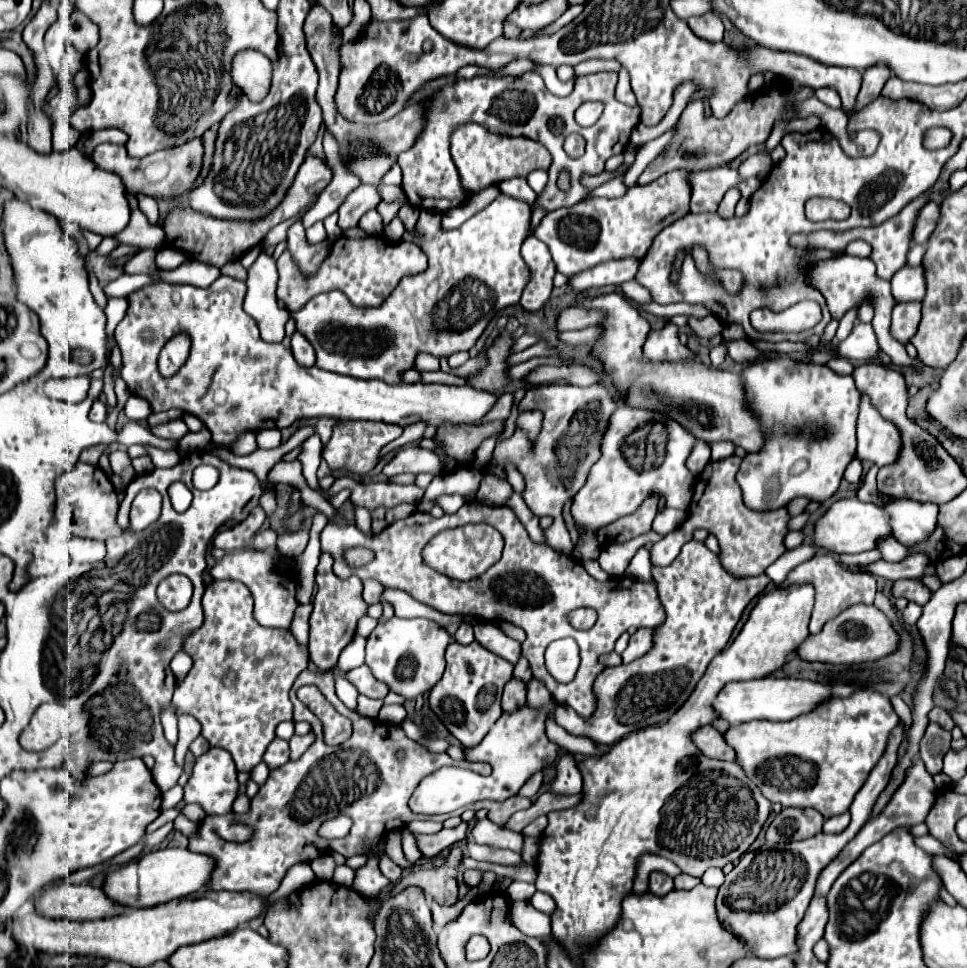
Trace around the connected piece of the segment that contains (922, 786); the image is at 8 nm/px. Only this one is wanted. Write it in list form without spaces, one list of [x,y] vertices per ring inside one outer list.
[[[916,762],[910,770],[908,770],[908,776],[904,780],[904,784],[896,790],[896,794],[892,796],[892,800],[888,802],[888,806],[882,810],[880,816],[872,818],[868,822],[868,826],[864,826],[864,830],[860,830],[860,834],[856,834],[856,838],[852,838],[852,842],[848,842],[848,846],[844,846],[844,850],[820,872],[820,878],[816,882],[816,896],[826,896],[830,886],[834,884],[834,880],[874,842],[878,842],[882,836],[890,834],[894,828],[902,828],[902,826],[916,826],[920,822],[924,822],[926,814],[930,812],[932,808],[932,802],[936,800],[936,786],[934,786],[934,780],[932,776],[926,772],[924,764],[922,762]]]

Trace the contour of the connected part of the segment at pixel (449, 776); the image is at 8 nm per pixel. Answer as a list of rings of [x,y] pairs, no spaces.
[[[528,704],[514,712],[502,712],[502,718],[492,724],[492,730],[488,732],[488,736],[484,736],[484,740],[478,746],[464,748],[464,758],[468,762],[488,762],[492,767],[492,773],[485,777],[464,768],[440,768],[434,774],[426,776],[414,790],[410,798],[412,812],[446,814],[470,806],[479,800],[504,801],[514,796],[534,772],[552,766],[558,758],[560,746],[548,740],[544,732],[544,720],[546,712],[542,708],[532,708]]]

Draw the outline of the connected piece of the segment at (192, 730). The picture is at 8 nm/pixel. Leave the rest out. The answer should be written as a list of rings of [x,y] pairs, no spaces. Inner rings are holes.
[[[184,715],[178,718],[178,744],[176,744],[176,762],[182,766],[184,764],[184,756],[188,752],[190,742],[200,734],[200,726],[196,726],[192,722],[192,717],[185,717]]]

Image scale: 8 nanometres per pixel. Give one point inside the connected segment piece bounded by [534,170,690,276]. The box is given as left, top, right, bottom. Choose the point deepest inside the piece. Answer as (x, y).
(579, 237)

